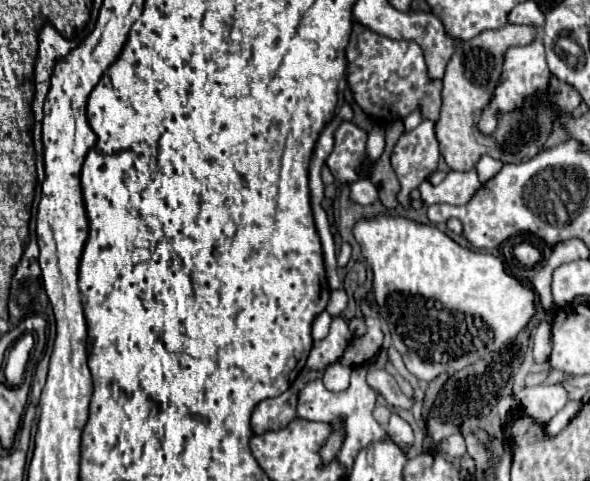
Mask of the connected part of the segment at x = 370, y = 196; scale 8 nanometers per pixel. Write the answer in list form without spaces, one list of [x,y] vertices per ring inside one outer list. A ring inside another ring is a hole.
[[[368,178],[354,182],[350,186],[350,192],[352,192],[352,200],[358,202],[358,204],[374,204],[374,202],[378,202],[378,190],[374,188],[374,184]]]

